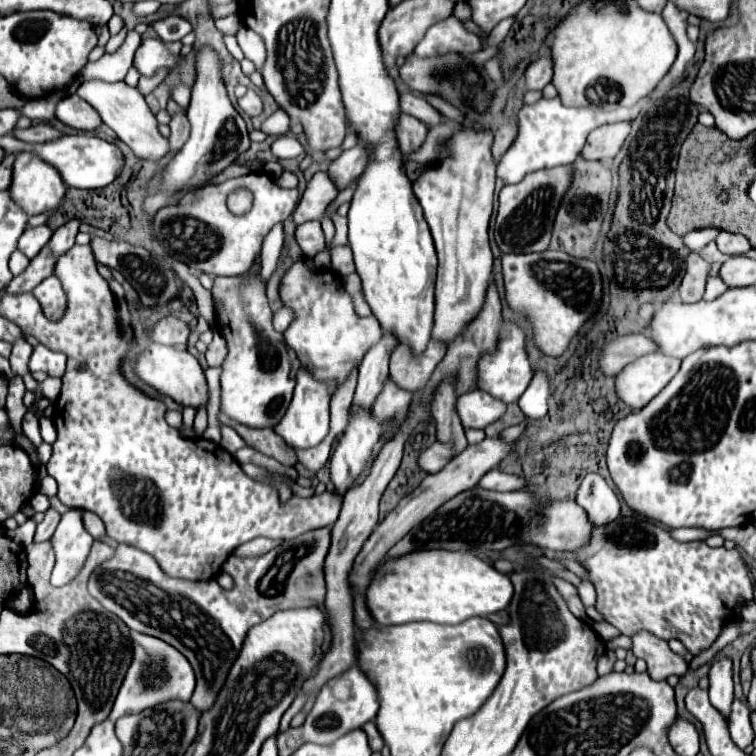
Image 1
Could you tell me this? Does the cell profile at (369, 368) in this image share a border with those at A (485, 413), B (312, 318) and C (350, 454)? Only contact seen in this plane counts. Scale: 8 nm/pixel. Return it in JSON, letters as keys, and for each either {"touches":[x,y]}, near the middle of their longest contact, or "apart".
{"A":"apart","B":{"touches":[370,347]},"C":{"touches":[362,407]}}

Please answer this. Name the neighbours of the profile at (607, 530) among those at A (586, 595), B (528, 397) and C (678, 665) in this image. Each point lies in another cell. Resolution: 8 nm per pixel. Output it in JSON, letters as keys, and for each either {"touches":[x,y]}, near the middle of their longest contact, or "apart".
{"A":{"touches":[594,590]},"B":"apart","C":{"touches":[651,633]}}

